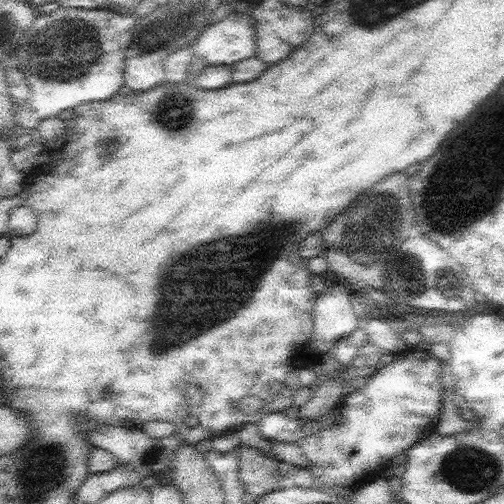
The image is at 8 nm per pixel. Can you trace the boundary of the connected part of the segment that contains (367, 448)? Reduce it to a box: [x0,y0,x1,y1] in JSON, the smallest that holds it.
[257,348,443,490]

